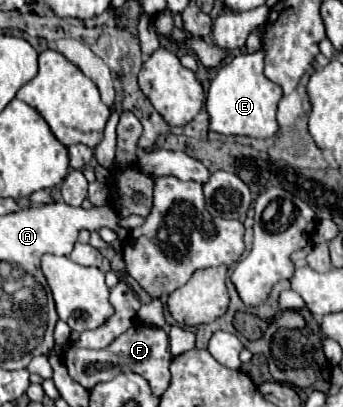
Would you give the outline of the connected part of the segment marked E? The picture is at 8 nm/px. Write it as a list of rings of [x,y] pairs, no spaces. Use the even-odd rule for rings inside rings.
[[[263,51],[259,53],[239,53],[237,57],[233,57],[231,63],[223,65],[215,79],[211,81],[209,93],[207,93],[207,101],[205,101],[205,109],[209,113],[209,129],[221,135],[247,135],[247,137],[255,137],[255,139],[267,139],[273,137],[277,133],[277,121],[275,121],[275,113],[277,113],[277,103],[281,99],[281,87],[277,87],[275,83],[269,83],[269,79],[265,79],[263,75]]]

